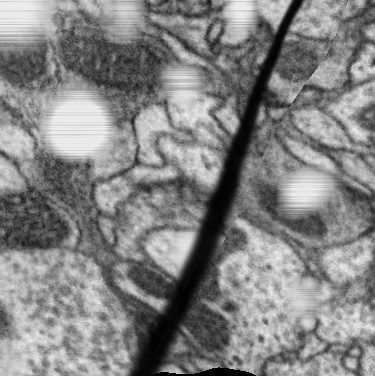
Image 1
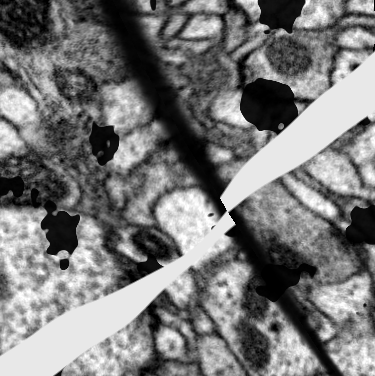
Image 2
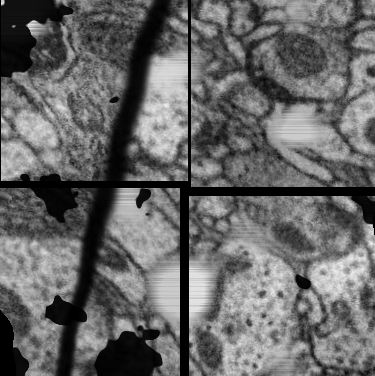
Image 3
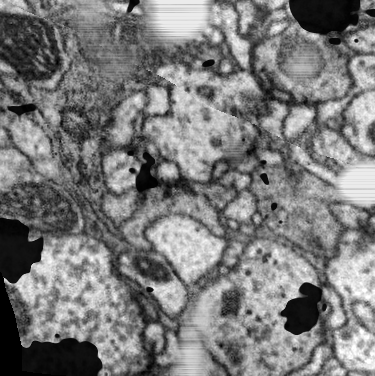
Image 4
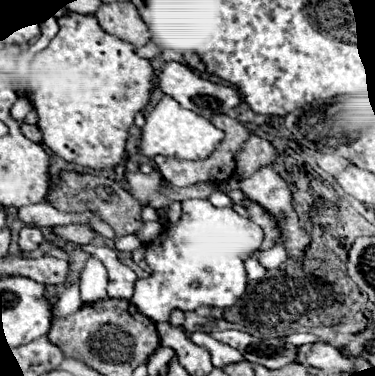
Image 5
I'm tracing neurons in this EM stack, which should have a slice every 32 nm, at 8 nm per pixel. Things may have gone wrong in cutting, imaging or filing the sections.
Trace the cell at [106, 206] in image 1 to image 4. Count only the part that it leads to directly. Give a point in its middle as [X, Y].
[122, 170]

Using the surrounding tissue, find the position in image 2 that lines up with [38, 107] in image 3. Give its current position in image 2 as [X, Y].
[23, 85]

